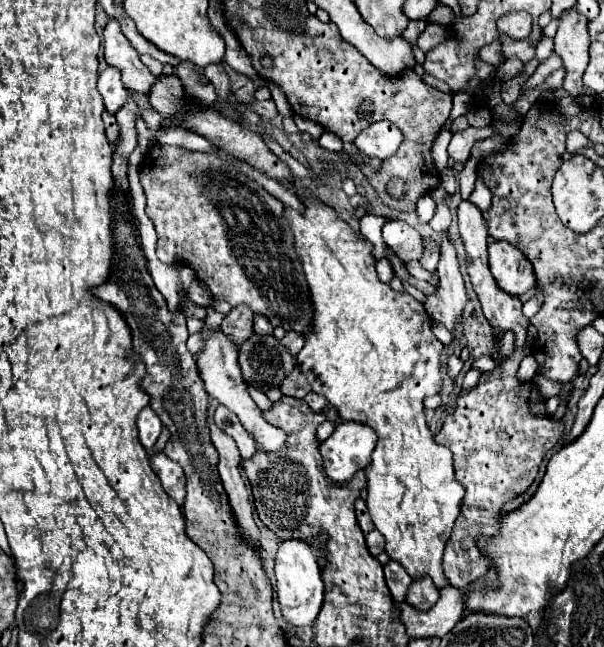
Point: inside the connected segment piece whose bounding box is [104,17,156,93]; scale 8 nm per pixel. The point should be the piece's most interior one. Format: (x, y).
(117, 50)

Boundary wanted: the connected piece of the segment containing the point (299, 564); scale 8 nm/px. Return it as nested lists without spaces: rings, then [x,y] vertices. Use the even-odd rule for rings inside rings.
[[[286,539],[278,545],[276,555],[276,593],[282,615],[290,625],[312,625],[324,603],[322,571],[316,563],[314,549],[302,539]]]

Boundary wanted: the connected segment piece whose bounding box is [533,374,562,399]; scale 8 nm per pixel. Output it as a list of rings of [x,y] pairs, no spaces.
[[[536,374],[533,378],[534,384],[537,386],[539,393],[543,399],[548,399],[559,394],[562,384],[550,381],[540,374]]]

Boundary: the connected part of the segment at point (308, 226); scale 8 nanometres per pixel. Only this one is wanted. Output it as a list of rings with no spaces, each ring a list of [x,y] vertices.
[[[296,189],[302,205],[304,205],[304,211],[296,211],[288,205],[284,205],[284,219],[288,221],[290,225],[290,231],[294,235],[294,249],[296,249],[296,255],[302,263],[302,269],[304,269],[304,275],[306,275],[306,283],[308,283],[308,289],[310,289],[310,301],[312,301],[312,325],[310,325],[310,331],[304,335],[306,337],[306,343],[302,347],[302,351],[298,353],[298,363],[300,363],[300,371],[306,375],[310,387],[314,393],[320,393],[328,399],[328,403],[332,403],[340,417],[344,421],[360,421],[360,423],[368,423],[378,435],[378,441],[374,449],[374,455],[372,455],[372,461],[366,469],[366,477],[368,477],[368,499],[366,499],[366,505],[368,505],[368,513],[376,525],[378,531],[382,531],[382,535],[386,537],[386,553],[390,555],[390,559],[398,561],[402,567],[406,567],[406,571],[412,575],[412,577],[422,577],[422,575],[430,575],[436,583],[436,587],[444,587],[448,581],[444,579],[444,571],[442,571],[442,553],[444,553],[444,547],[446,547],[446,541],[450,539],[450,533],[452,533],[452,525],[458,517],[458,511],[460,511],[460,503],[462,503],[462,497],[464,497],[464,487],[454,479],[454,467],[452,467],[452,451],[448,447],[442,447],[442,445],[436,445],[434,443],[434,437],[428,429],[428,423],[424,419],[424,405],[422,401],[428,397],[428,395],[434,395],[434,393],[440,393],[442,389],[442,353],[444,353],[444,345],[434,337],[432,333],[432,319],[428,317],[424,305],[420,301],[416,301],[410,293],[398,293],[394,291],[390,285],[382,283],[378,277],[376,277],[376,269],[374,269],[374,245],[366,239],[362,239],[362,235],[358,231],[354,231],[346,221],[340,219],[338,211],[314,197],[310,197],[308,189]]]

